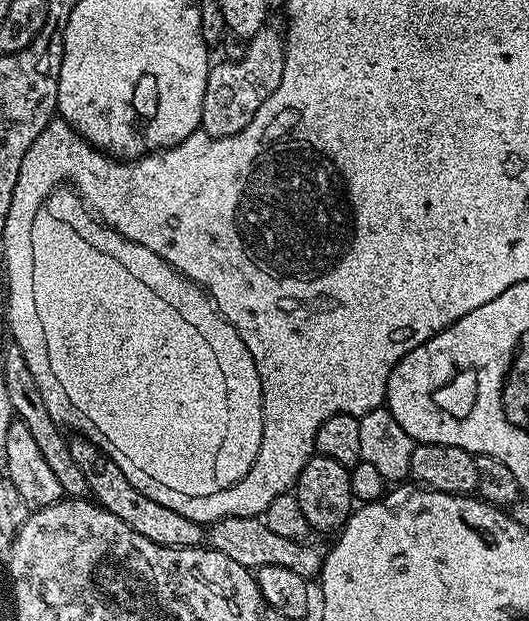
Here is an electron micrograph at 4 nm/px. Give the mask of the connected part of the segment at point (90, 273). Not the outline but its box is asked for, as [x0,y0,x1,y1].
[31,187,263,497]

